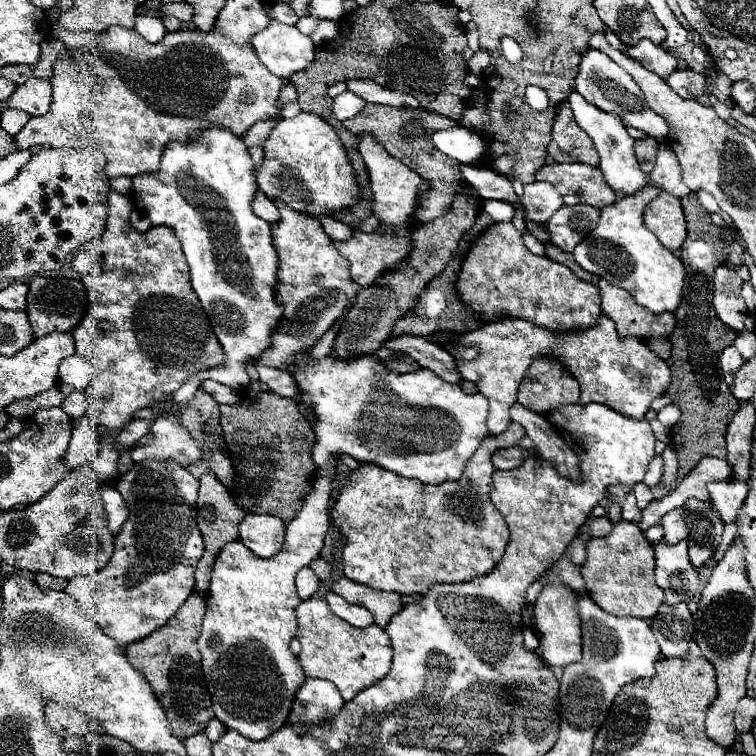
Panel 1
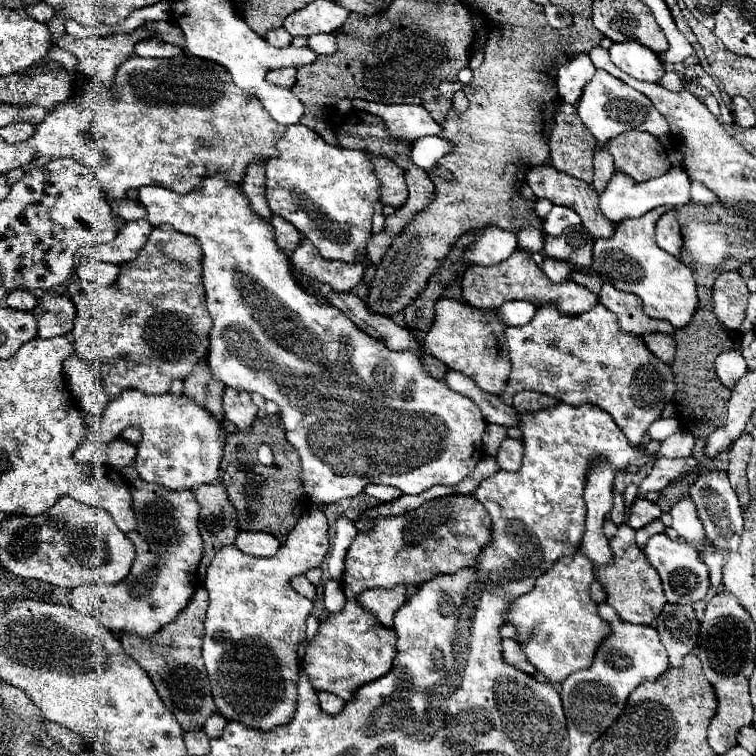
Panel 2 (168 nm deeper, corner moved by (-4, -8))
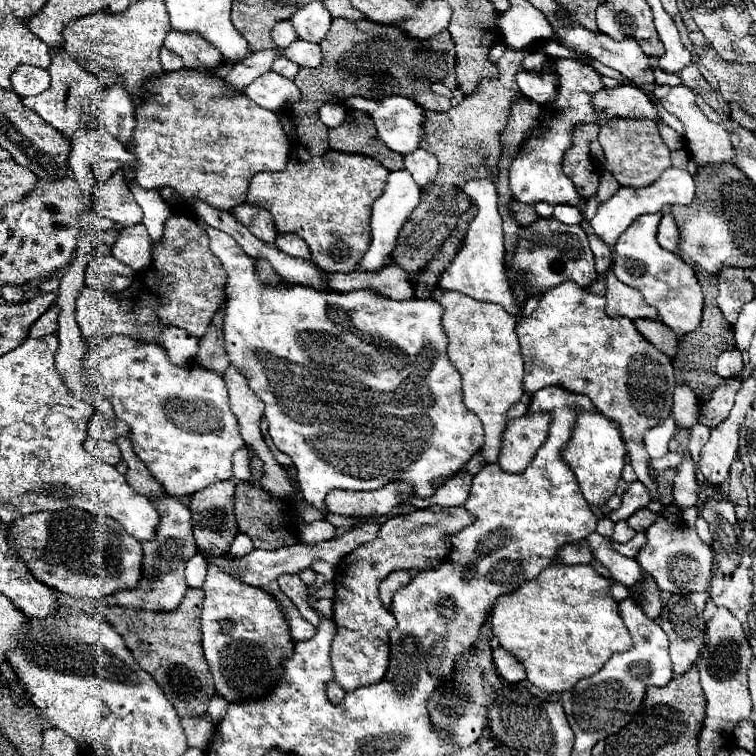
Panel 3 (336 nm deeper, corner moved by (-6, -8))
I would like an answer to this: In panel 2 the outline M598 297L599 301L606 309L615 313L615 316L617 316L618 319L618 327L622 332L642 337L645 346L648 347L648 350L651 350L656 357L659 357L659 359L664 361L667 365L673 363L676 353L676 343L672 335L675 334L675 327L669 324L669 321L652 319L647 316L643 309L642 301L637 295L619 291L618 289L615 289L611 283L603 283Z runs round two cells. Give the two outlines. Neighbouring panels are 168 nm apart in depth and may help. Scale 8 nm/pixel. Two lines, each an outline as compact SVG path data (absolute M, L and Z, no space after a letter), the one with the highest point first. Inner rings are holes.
M604 282L598 297L606 309L615 313L618 327L624 333L637 335L637 337L650 333L671 336L675 334L675 327L669 324L669 321L652 319L645 314L642 301L637 295L619 291L611 283Z
M650 333L643 335L642 339L648 350L651 350L661 361L664 361L667 365L673 363L676 353L676 343L671 335Z

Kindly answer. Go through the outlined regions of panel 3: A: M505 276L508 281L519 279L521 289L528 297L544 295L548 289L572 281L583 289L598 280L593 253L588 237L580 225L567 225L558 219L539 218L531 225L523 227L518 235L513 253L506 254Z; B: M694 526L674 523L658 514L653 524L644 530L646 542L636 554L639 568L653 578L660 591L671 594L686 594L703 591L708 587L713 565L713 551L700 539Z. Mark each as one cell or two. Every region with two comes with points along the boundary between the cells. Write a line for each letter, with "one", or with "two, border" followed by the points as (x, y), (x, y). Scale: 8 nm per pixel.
A: one
B: one

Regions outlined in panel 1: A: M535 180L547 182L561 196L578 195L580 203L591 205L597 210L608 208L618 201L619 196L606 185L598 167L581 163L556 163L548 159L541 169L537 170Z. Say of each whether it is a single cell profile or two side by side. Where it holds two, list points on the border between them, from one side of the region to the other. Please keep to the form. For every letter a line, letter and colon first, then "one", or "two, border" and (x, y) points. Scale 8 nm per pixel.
A: one

